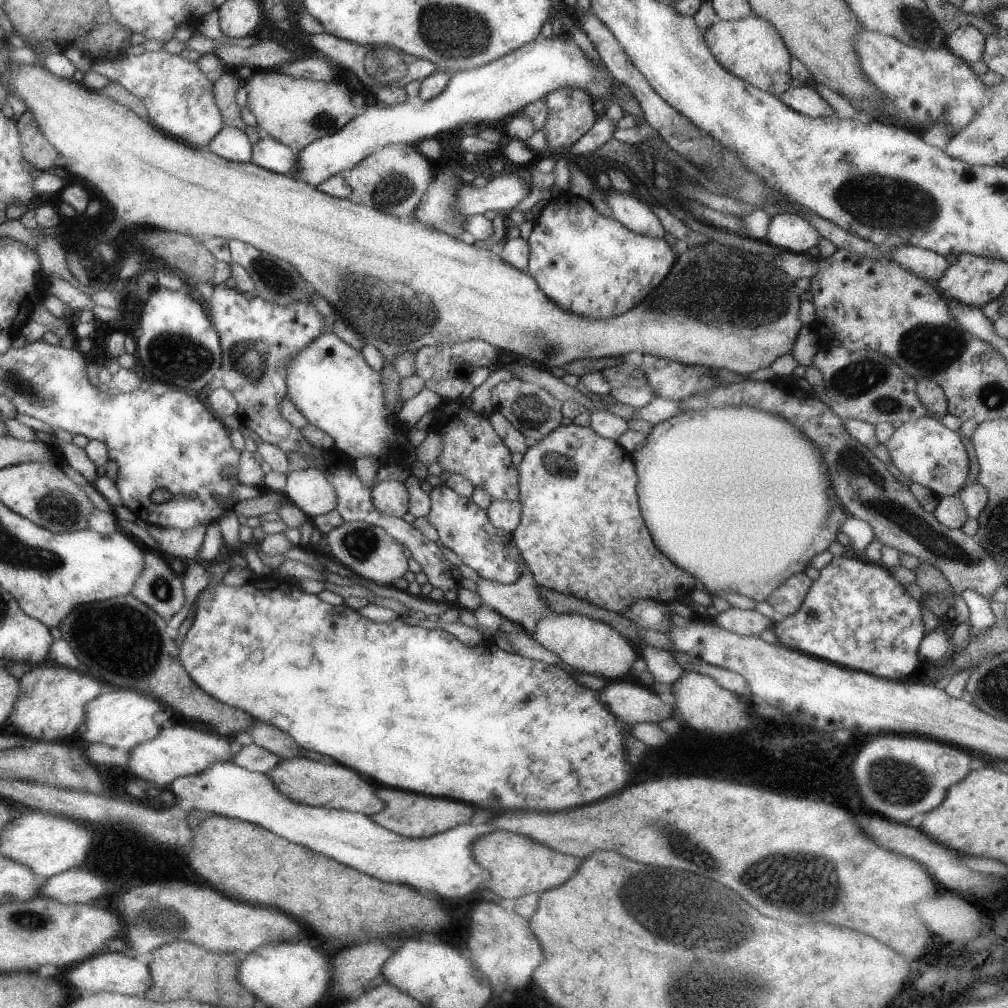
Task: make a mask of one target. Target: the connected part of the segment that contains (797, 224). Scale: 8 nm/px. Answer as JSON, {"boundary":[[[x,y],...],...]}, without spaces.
{"boundary":[[[781,212],[771,217],[765,242],[792,253],[805,253],[818,246],[820,234],[799,215]]]}

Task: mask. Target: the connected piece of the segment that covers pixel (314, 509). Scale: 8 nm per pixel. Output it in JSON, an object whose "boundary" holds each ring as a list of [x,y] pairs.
{"boundary":[[[317,466],[308,467],[297,471],[292,471],[286,474],[286,483],[281,492],[292,505],[297,506],[302,510],[309,520],[319,514],[325,514],[333,510],[336,505],[336,494],[332,484],[326,479],[326,474],[322,468]]]}

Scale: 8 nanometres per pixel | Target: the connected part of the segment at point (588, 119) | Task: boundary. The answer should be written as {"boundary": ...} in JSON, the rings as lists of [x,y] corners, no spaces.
{"boundary":[[[559,87],[548,92],[545,96],[548,110],[543,126],[548,142],[547,156],[557,157],[569,155],[568,148],[577,141],[595,121],[595,114],[591,109],[592,98],[579,87]]]}

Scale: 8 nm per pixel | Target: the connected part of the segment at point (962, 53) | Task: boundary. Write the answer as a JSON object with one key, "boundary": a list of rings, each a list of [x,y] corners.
{"boundary":[[[961,25],[947,38],[945,47],[968,65],[982,60],[985,36],[971,25]]]}

